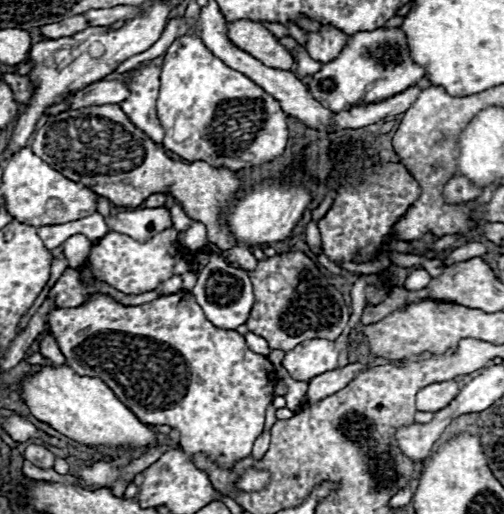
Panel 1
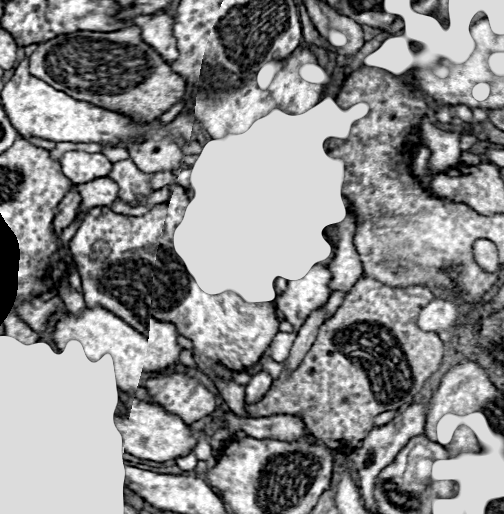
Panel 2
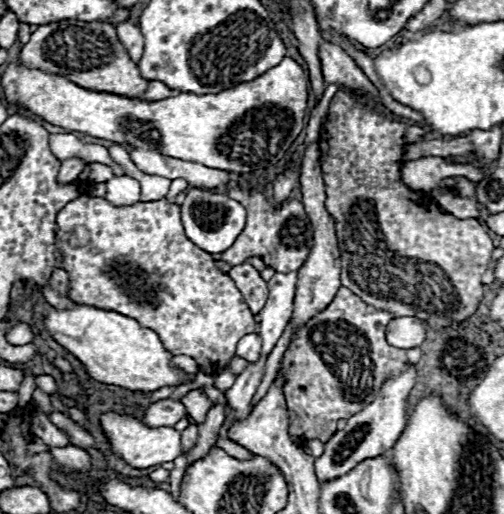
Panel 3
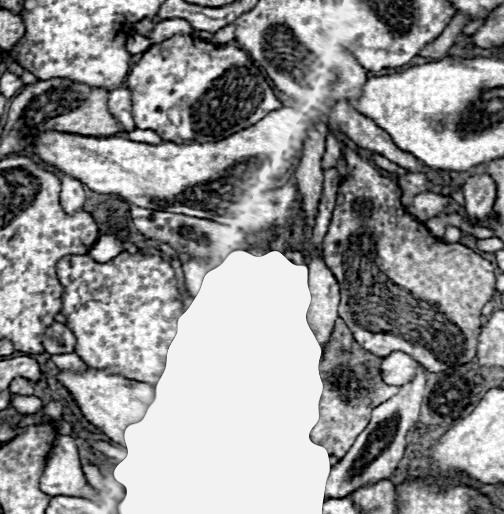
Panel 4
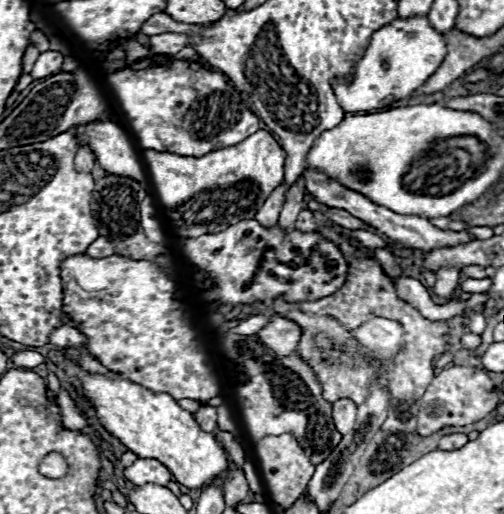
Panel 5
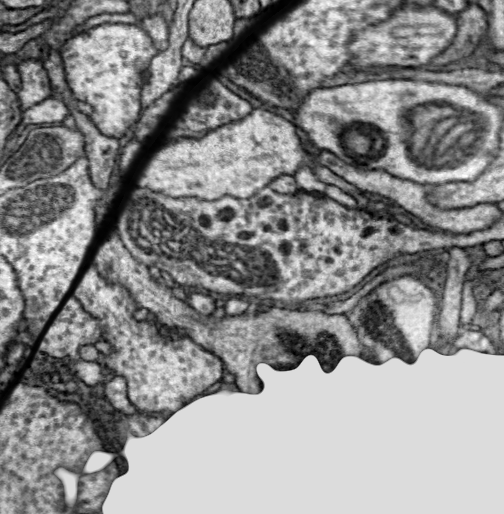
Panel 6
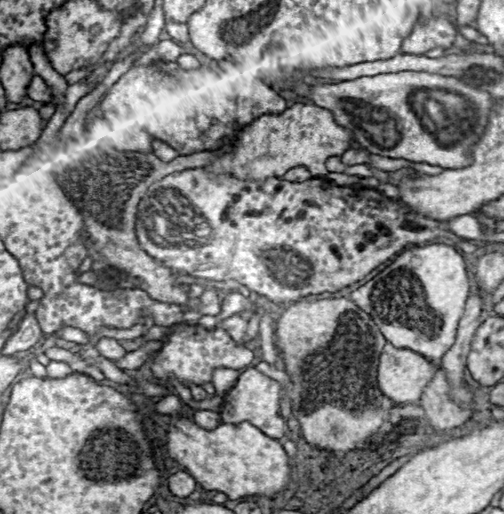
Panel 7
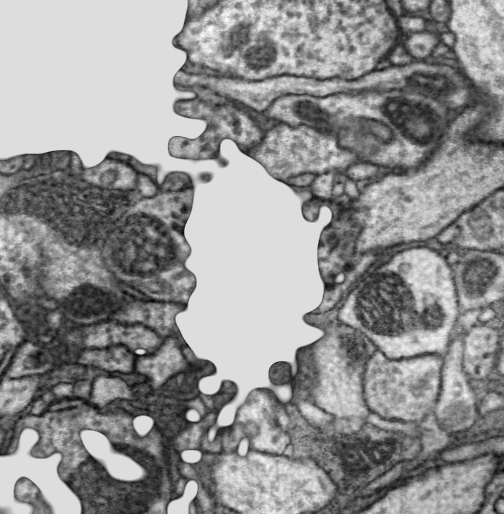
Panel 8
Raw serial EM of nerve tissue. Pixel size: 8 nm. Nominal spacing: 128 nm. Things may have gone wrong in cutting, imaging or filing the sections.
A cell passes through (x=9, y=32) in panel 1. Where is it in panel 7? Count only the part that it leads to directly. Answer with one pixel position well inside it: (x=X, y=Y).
(x=17, y=70)

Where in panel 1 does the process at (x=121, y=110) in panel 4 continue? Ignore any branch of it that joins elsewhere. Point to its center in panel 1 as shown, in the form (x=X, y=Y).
(x=141, y=106)

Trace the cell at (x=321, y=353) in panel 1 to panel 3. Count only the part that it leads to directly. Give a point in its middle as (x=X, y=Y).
(x=275, y=316)

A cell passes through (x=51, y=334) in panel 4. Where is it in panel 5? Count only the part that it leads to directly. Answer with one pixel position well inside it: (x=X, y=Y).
(x=64, y=337)

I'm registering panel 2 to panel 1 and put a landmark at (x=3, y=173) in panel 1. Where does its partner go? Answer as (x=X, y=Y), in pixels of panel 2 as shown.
(x=0, y=95)

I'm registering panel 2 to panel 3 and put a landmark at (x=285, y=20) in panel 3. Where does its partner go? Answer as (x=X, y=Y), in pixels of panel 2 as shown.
(x=303, y=1)

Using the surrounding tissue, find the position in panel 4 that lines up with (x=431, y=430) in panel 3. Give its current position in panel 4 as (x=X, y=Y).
(x=428, y=464)

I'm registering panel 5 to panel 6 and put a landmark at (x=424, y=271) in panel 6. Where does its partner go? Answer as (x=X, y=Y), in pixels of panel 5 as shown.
(x=407, y=302)

